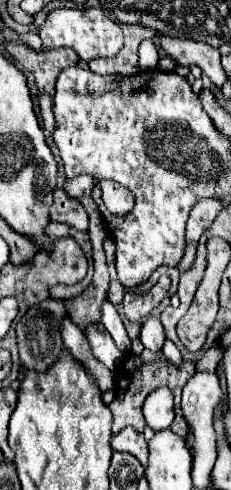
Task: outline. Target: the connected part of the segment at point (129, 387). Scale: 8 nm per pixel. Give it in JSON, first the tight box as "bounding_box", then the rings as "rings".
{"bounding_box":[108,349,195,435],"rings":[[[147,349],[129,367],[127,367],[127,359],[125,359],[121,363],[121,367],[117,369],[119,378],[116,383],[115,398],[108,406],[113,416],[112,434],[117,435],[126,426],[132,426],[137,431],[143,432],[146,422],[142,407],[146,397],[157,387],[169,387],[173,391],[173,395],[181,395],[183,385],[189,381],[189,375],[193,375],[193,373],[195,373],[193,363],[183,361],[181,367],[175,367],[167,359],[163,359],[161,353],[153,353]]]}

